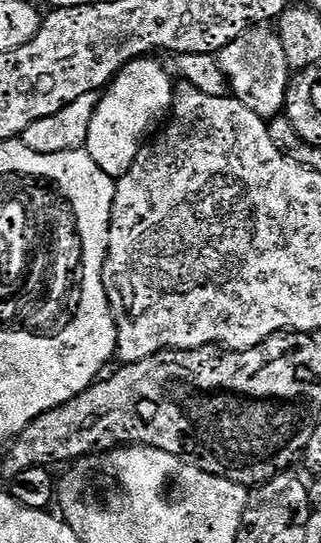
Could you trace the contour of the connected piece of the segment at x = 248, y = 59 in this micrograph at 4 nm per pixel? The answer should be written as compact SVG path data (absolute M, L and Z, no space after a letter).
M265 26L242 33L218 54L231 94L263 120L279 116L285 108L287 87L292 76L278 35Z

